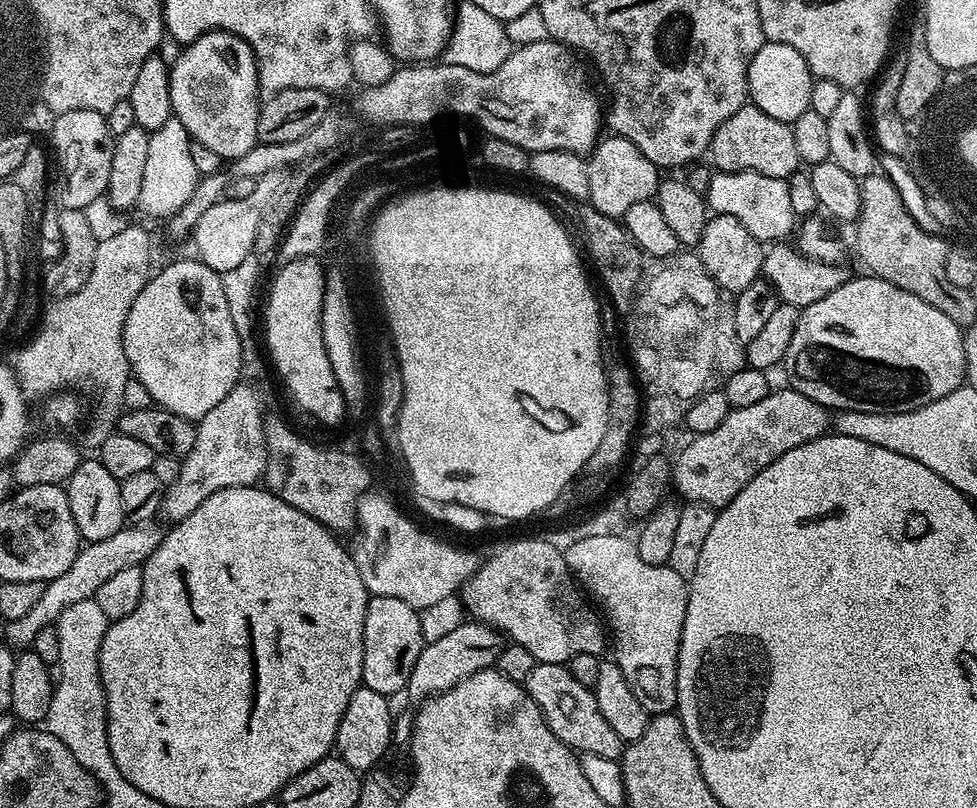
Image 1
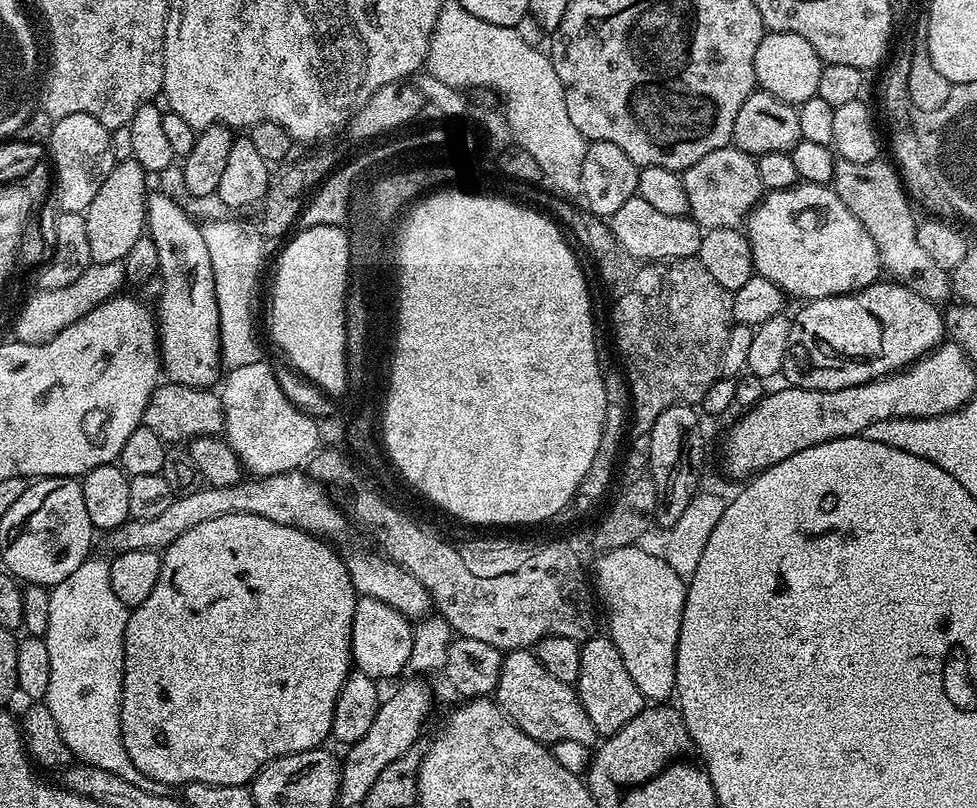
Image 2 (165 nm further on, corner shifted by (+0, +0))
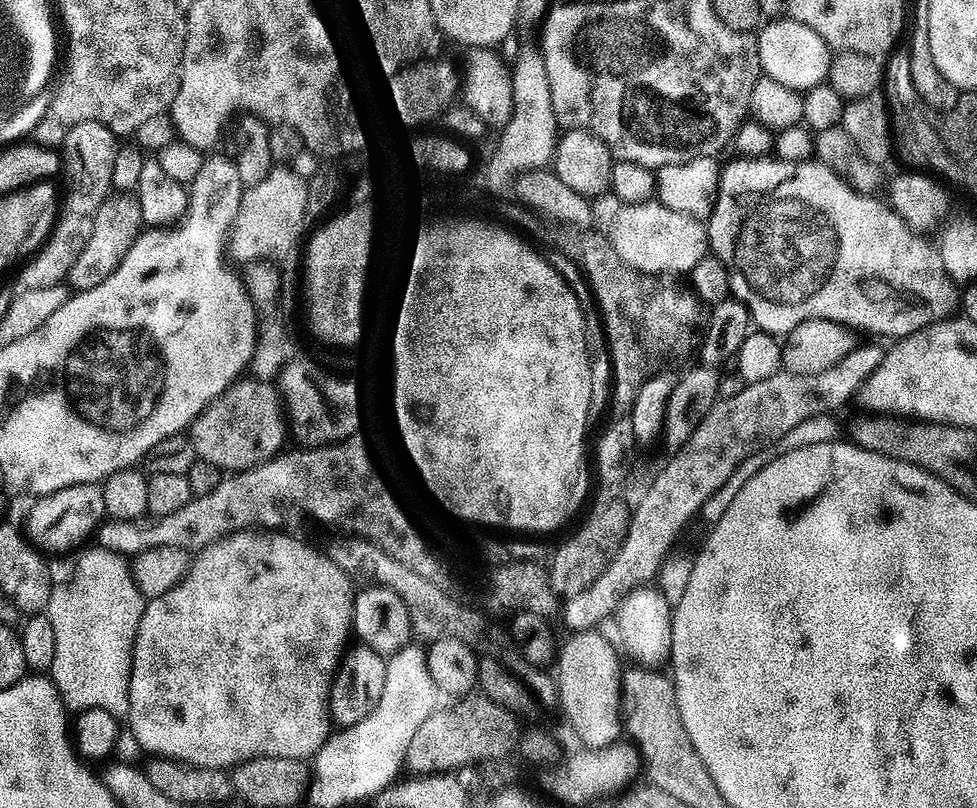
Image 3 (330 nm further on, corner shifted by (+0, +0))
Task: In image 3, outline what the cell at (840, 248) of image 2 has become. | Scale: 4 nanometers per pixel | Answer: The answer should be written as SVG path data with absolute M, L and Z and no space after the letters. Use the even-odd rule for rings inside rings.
M775 158L735 159L729 164L725 163L722 168L716 205L712 215L706 221L708 246L711 255L717 256L728 268L728 277L732 286L731 295L747 305L748 312L752 315L753 325L759 331L770 332L773 336L780 338L792 332L794 326L798 326L802 322L829 320L845 324L846 327L859 330L861 333L863 333L862 331L873 332L876 336L899 338L914 334L928 324L937 324L940 320L949 319L955 313L952 311L955 308L957 311L961 307L961 293L958 291L956 281L949 278L942 266L939 247L933 241L931 244L928 241L931 239L925 238L921 233L911 232L906 226L906 222L902 222L900 215L883 199L877 198L875 195L864 196L861 192L855 192L834 169L826 167L815 158L802 162L786 162Z

